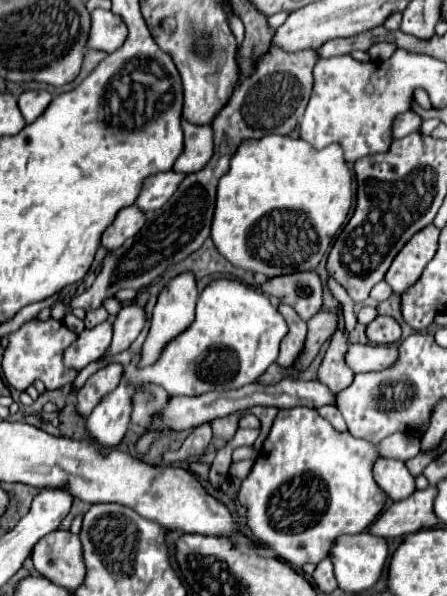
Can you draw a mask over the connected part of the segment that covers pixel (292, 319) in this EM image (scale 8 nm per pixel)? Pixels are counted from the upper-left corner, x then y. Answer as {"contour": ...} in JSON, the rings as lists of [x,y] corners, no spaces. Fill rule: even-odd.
{"contour":[[[280,304],[280,314],[284,316],[290,332],[288,336],[282,340],[282,346],[280,346],[280,356],[276,360],[278,366],[282,368],[292,368],[298,360],[298,356],[302,354],[304,350],[304,340],[306,340],[306,322],[300,320],[300,316],[286,304]]]}

